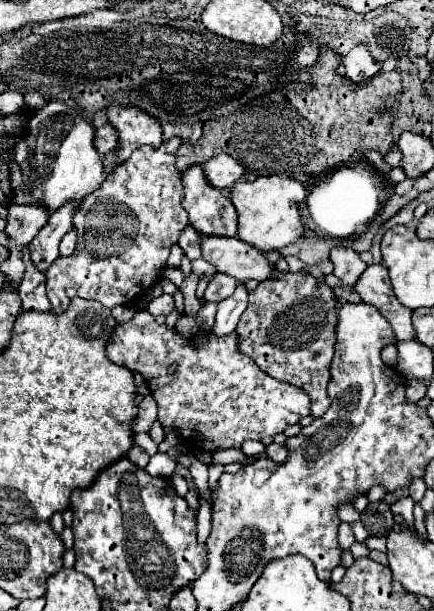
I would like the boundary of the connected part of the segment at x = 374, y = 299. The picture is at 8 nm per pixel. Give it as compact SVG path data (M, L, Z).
M369 264L367 270L361 274L361 278L357 280L355 292L361 296L363 302L379 308L379 312L393 326L397 340L415 338L415 330L411 324L411 310L399 304L399 300L393 296L389 274L383 264Z

